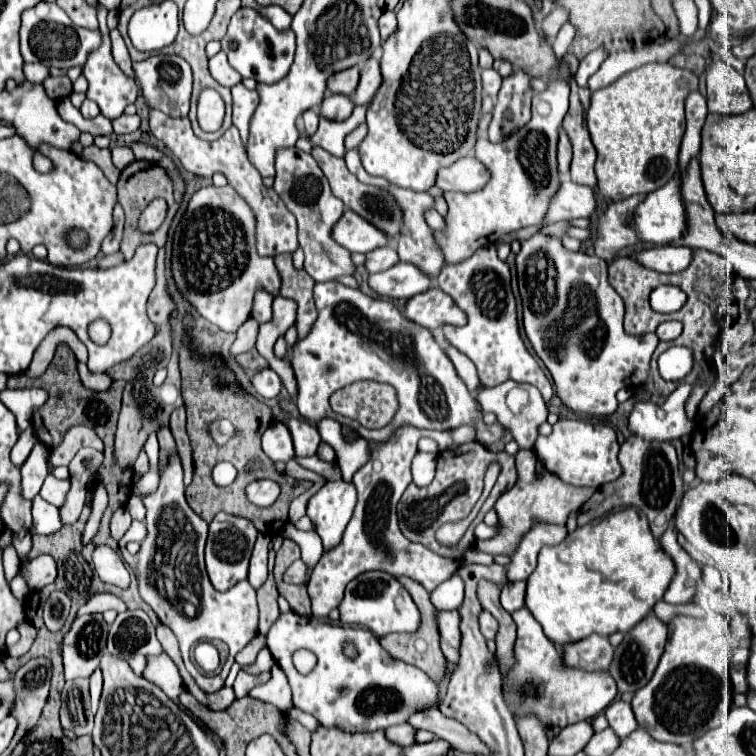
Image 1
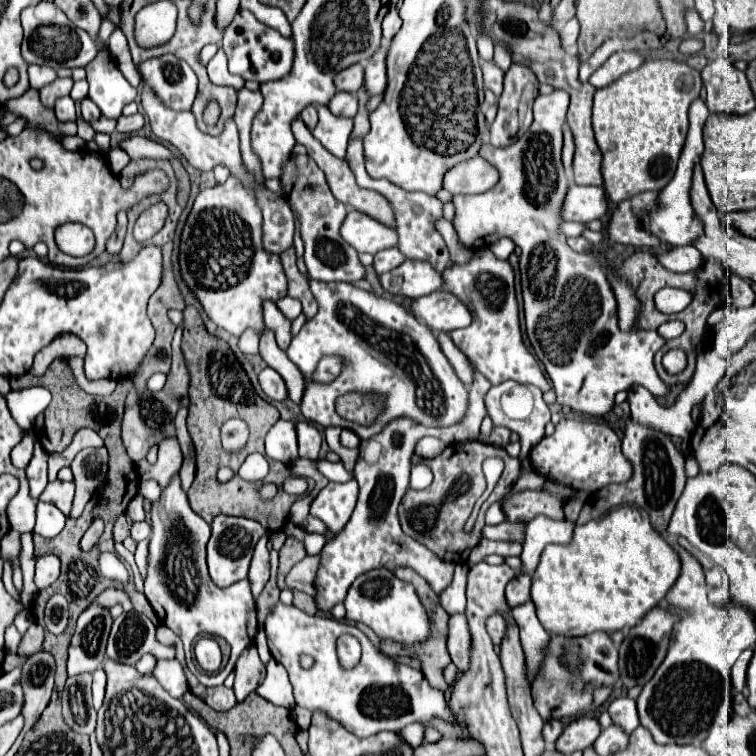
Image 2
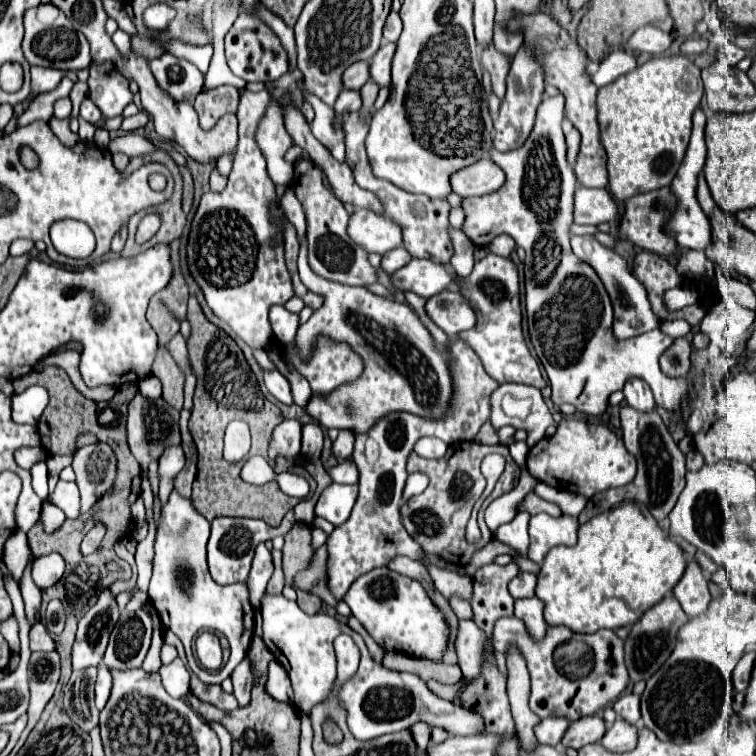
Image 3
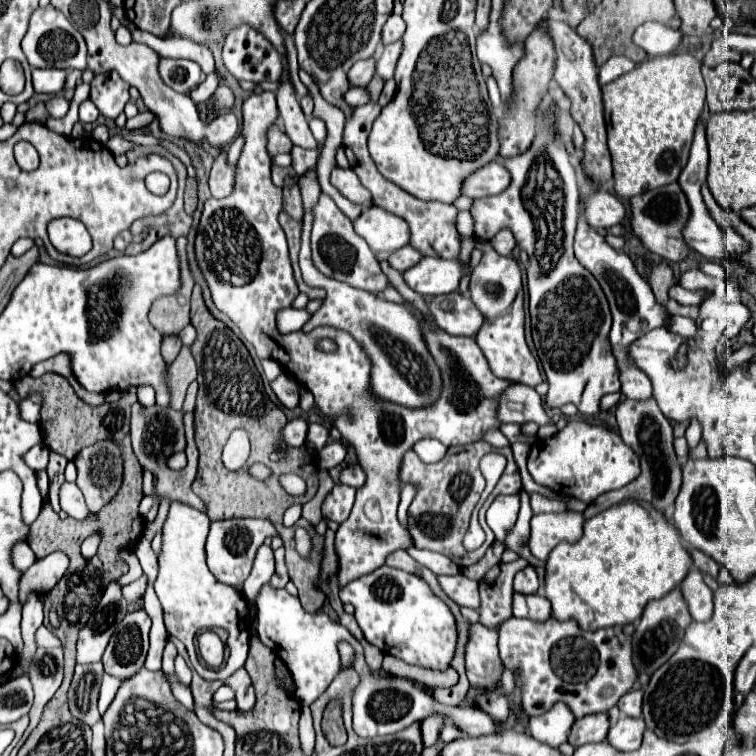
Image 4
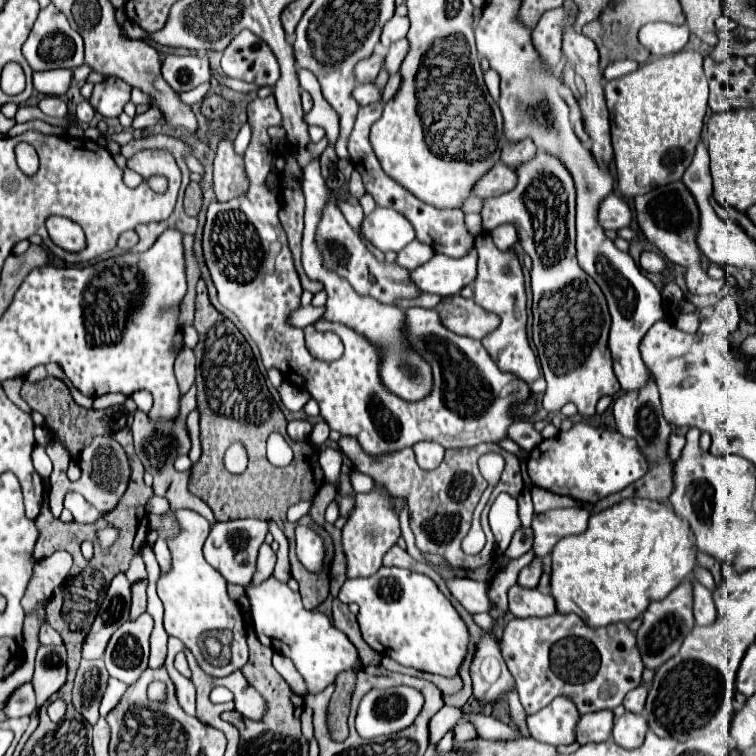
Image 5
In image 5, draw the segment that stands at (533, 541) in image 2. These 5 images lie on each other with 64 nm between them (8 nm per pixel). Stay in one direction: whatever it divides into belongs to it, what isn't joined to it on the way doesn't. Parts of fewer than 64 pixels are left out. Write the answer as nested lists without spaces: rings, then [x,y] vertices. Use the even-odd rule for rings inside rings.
[[[562,508],[562,510],[548,510],[544,514],[536,514],[532,520],[534,530],[534,554],[544,558],[552,552],[556,542],[564,536],[582,534],[588,524],[588,510],[586,508]]]

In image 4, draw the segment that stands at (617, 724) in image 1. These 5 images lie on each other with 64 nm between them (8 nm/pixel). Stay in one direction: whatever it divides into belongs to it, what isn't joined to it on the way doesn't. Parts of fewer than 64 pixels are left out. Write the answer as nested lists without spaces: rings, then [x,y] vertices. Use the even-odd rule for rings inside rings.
[[[630,690],[618,700],[618,708],[624,716],[640,718],[642,714],[642,690]]]

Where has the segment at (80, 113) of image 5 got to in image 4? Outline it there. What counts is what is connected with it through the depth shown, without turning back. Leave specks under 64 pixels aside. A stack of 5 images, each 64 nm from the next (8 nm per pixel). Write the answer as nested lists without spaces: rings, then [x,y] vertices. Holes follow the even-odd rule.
[[[84,100],[84,102],[80,104],[80,122],[82,122],[82,124],[92,124],[92,122],[98,120],[98,116],[100,116],[100,112],[98,112],[98,108],[92,104],[92,100]]]

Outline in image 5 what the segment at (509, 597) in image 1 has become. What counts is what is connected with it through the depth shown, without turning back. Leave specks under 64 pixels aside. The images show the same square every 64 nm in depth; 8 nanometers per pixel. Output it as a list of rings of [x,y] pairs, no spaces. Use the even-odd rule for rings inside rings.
[[[534,558],[532,564],[526,566],[518,574],[518,586],[522,586],[522,588],[536,588],[538,580],[540,580],[540,574],[542,574],[542,560]]]

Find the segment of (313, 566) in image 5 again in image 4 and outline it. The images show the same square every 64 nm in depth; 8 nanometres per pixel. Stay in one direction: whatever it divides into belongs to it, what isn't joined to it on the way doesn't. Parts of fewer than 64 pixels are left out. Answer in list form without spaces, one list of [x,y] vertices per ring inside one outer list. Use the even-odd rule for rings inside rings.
[[[298,528],[296,530],[296,546],[298,546],[298,552],[302,554],[302,556],[308,556],[310,554],[310,538],[308,538],[308,532],[306,530],[302,530],[302,528]]]

